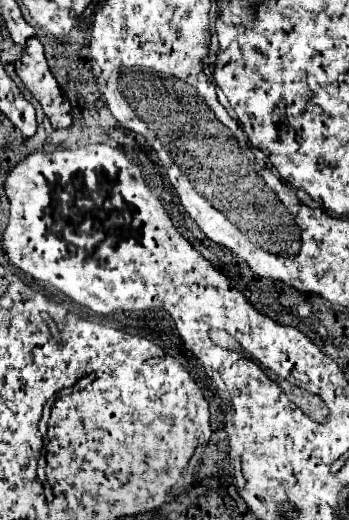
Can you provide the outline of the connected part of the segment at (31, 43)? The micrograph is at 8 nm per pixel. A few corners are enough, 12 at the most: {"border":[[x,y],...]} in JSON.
{"border":[[38,38],[28,40],[16,72],[48,120],[68,124],[62,96]]}

